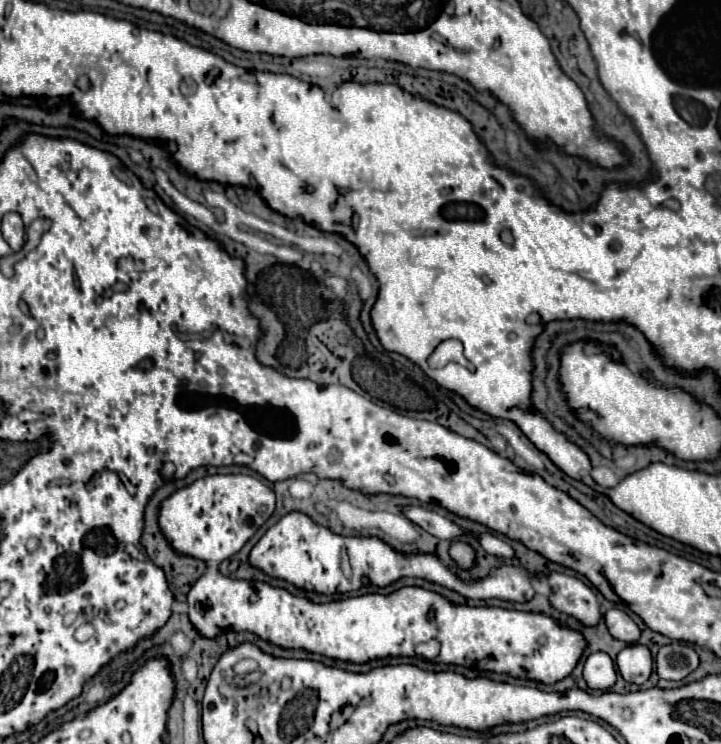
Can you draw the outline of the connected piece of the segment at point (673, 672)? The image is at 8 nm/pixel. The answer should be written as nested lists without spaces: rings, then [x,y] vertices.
[[[670,643],[664,645],[656,655],[656,673],[662,679],[680,681],[688,673],[692,673],[700,663],[698,653],[686,643]]]

